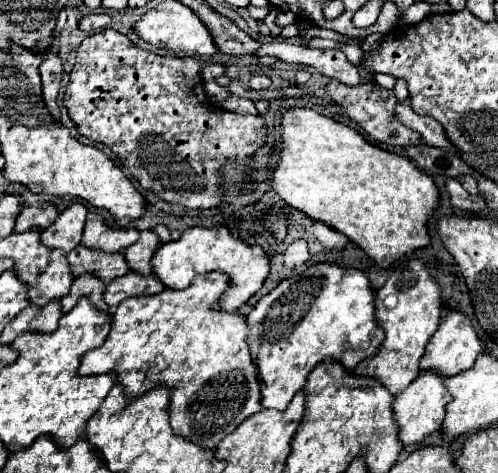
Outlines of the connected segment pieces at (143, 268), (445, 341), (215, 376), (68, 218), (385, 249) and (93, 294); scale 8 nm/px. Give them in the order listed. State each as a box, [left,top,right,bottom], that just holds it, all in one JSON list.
[[124,230,158,276],[420,312,482,378],[78,272,262,450],[42,202,88,254],[272,108,440,268],[70,274,110,314]]

